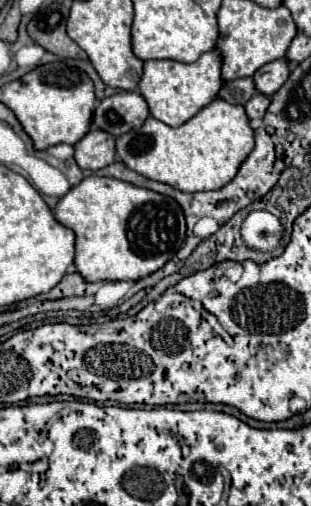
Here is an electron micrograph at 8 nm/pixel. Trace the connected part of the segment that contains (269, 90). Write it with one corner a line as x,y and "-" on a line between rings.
280,58
280,60
274,60
266,66
262,66
254,74
254,82
256,82
258,92
272,96
288,80
288,76
290,76
290,62
286,58

